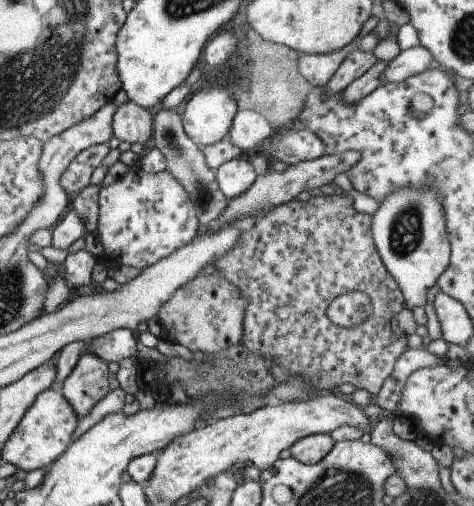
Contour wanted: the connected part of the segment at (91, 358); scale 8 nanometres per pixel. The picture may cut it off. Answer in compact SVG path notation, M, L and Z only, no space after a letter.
M93 348L82 352L71 374L61 386L77 418L85 418L109 394L109 362L99 358Z

